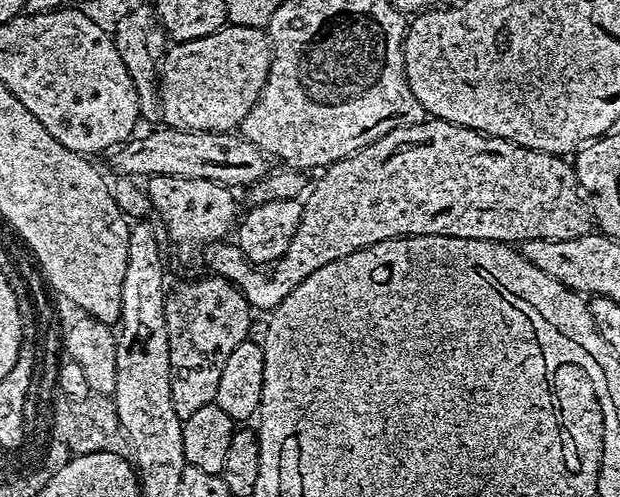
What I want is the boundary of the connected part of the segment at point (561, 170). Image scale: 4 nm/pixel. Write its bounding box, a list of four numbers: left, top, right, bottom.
[287,117,593,263]

